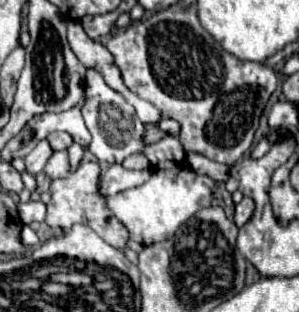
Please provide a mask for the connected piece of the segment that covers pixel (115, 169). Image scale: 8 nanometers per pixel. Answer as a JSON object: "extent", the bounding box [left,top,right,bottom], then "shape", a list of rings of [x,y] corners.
{"extent":[100,164,152,196],"shape":[[[120,164],[110,166],[110,170],[100,178],[100,190],[104,196],[114,196],[118,192],[142,186],[150,178],[152,170],[126,170]]]}

